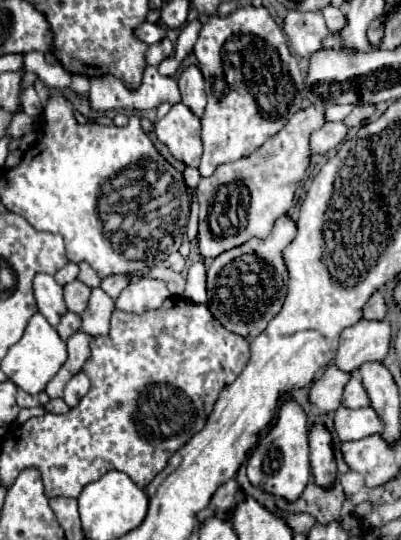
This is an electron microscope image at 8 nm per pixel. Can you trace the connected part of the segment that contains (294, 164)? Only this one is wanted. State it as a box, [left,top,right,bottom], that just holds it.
[196,107,324,259]

